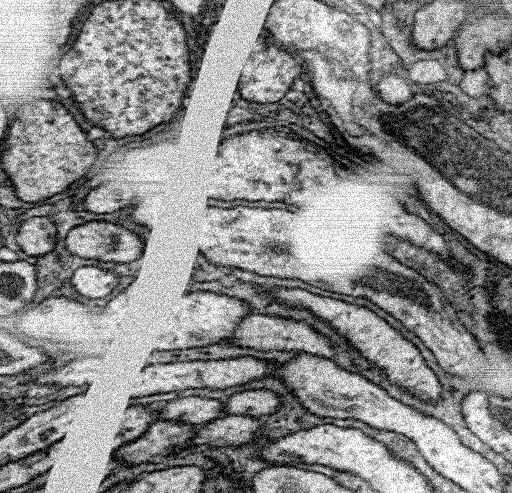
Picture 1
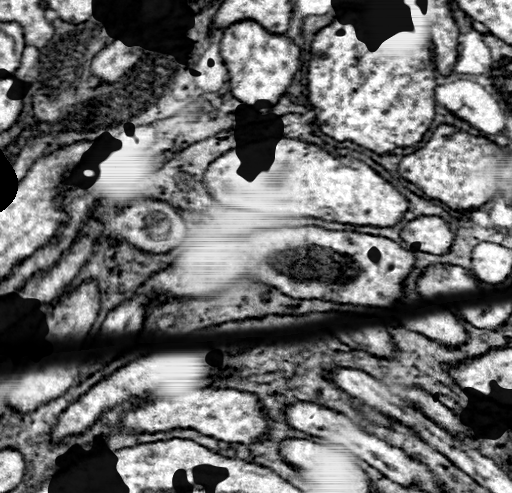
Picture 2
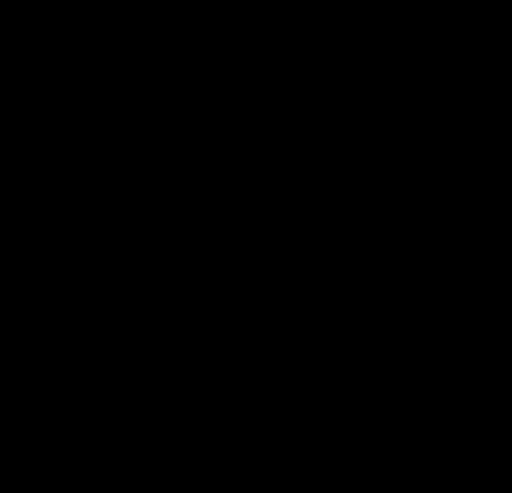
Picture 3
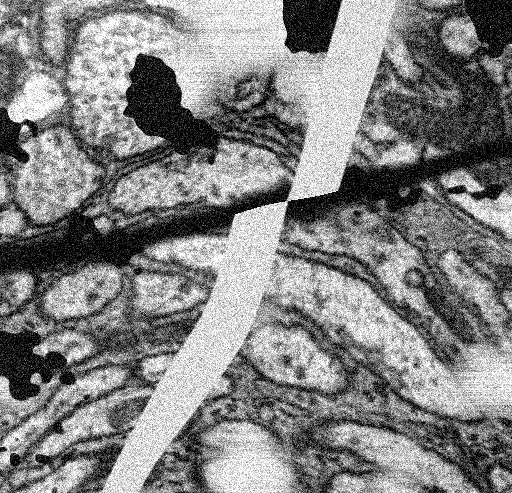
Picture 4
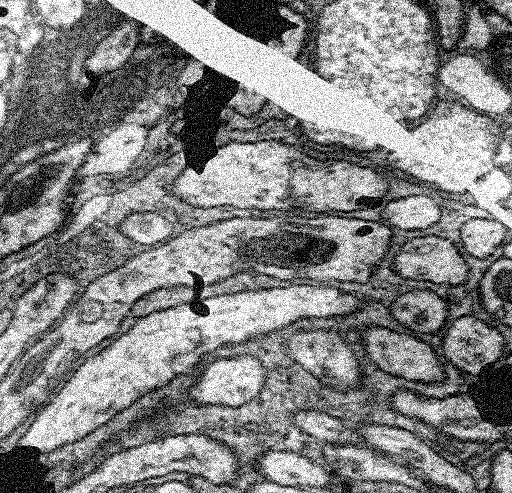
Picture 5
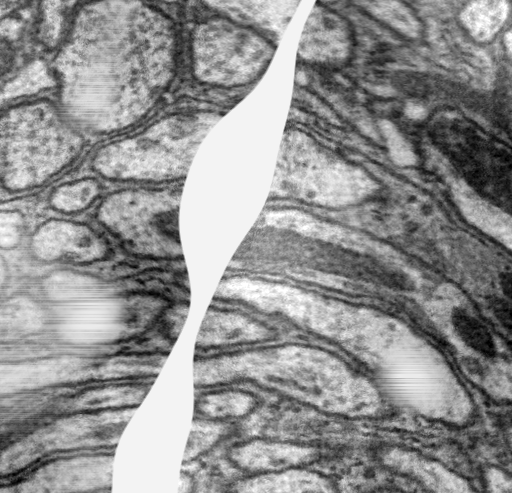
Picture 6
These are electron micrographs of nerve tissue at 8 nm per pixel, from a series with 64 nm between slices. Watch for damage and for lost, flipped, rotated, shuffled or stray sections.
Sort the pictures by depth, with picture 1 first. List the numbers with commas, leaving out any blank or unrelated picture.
1, 6, 4, 5, 2

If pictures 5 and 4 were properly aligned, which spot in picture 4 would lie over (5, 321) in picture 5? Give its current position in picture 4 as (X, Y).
(498, 290)

